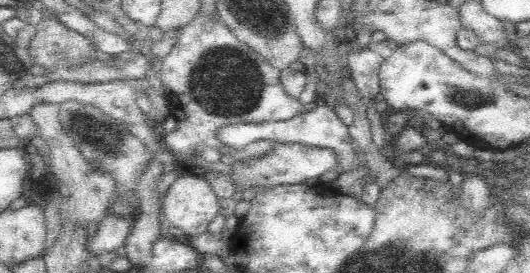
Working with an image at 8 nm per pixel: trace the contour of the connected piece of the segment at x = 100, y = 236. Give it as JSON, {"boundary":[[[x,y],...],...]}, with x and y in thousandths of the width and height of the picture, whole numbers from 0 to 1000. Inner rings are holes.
{"boundary":[[[206,777],[183,828],[187,839],[179,861],[168,864],[166,875],[168,923],[174,941],[183,941],[198,919],[219,927],[226,905],[234,905],[247,850],[249,813],[243,799]]]}

